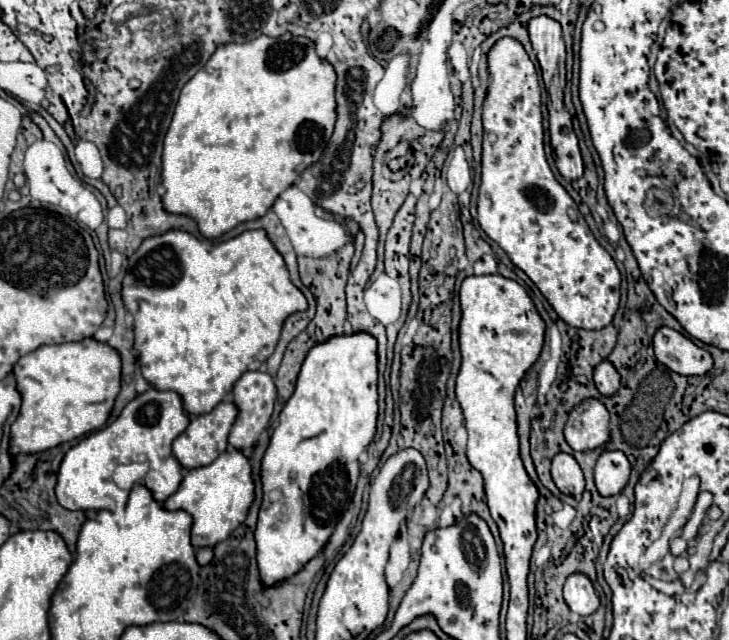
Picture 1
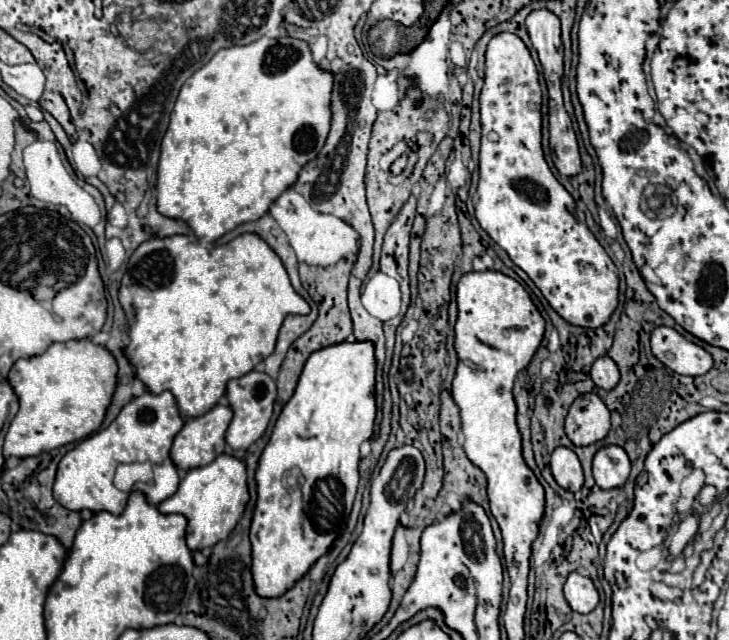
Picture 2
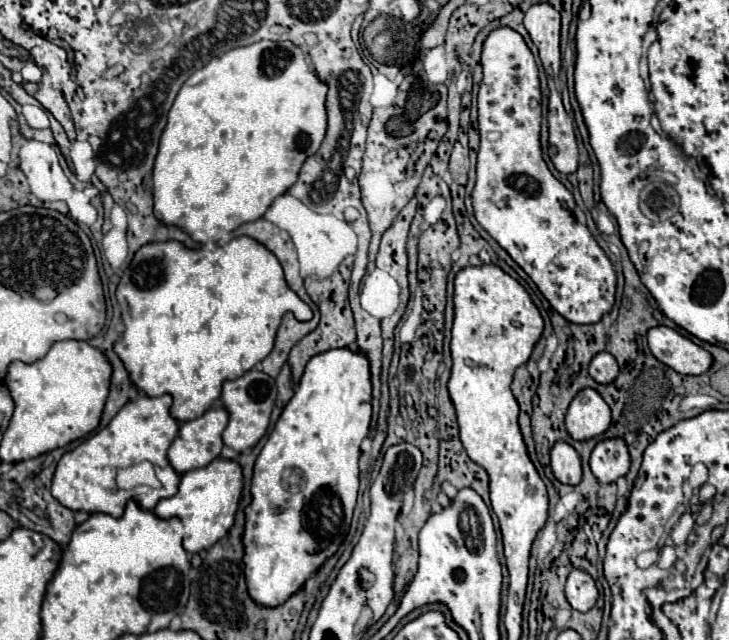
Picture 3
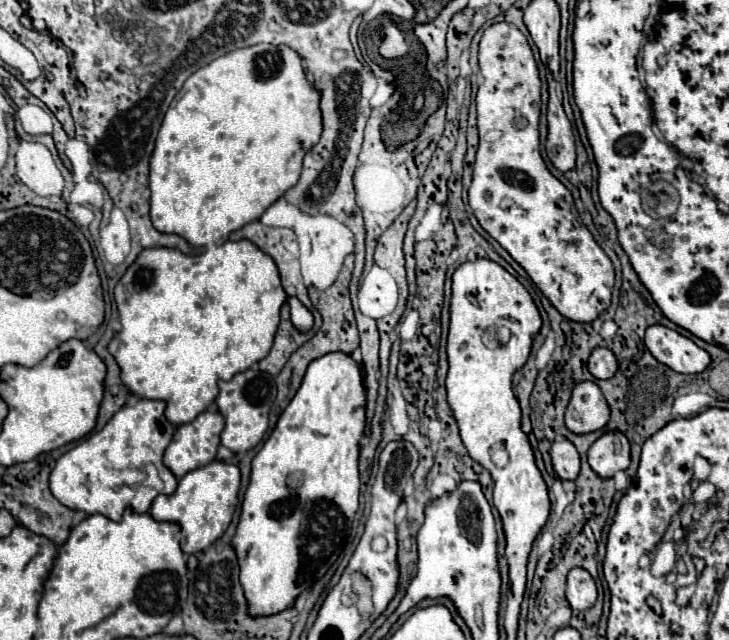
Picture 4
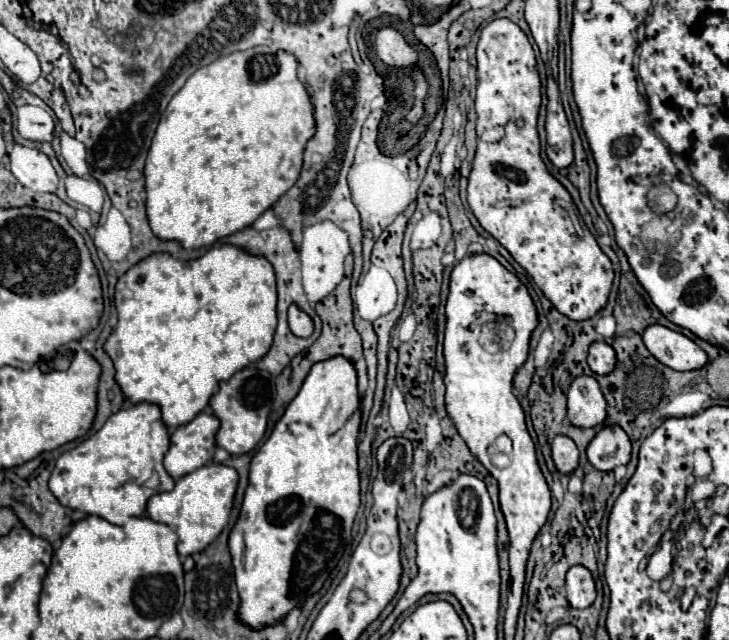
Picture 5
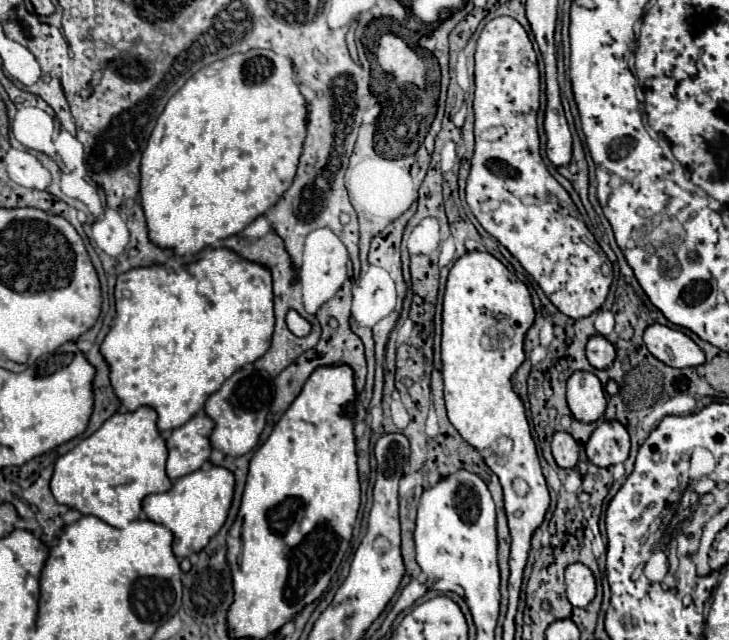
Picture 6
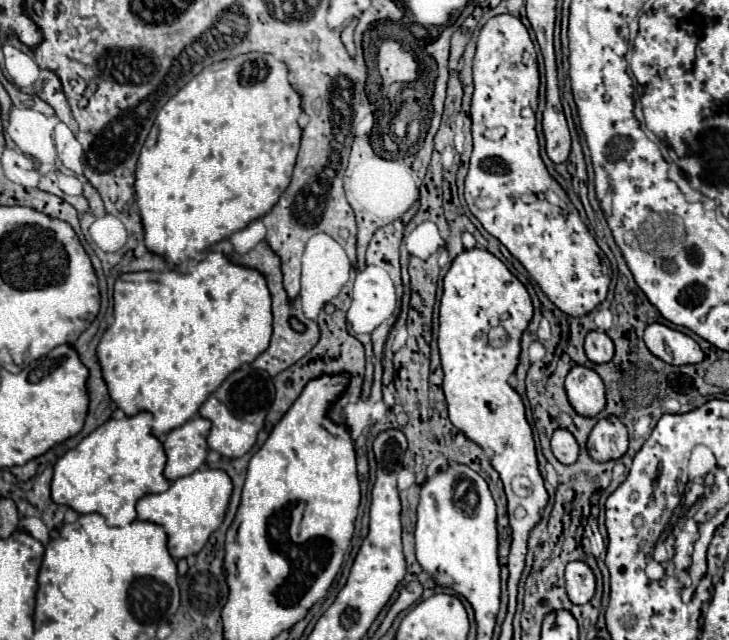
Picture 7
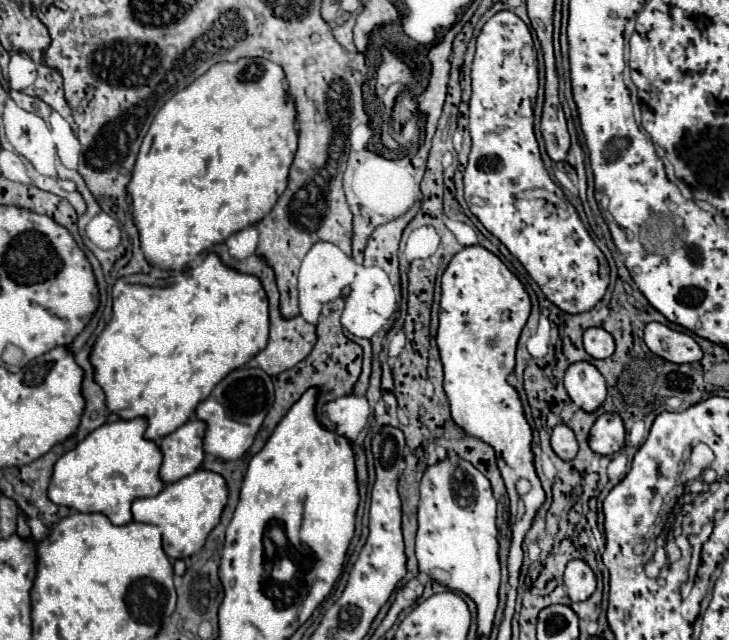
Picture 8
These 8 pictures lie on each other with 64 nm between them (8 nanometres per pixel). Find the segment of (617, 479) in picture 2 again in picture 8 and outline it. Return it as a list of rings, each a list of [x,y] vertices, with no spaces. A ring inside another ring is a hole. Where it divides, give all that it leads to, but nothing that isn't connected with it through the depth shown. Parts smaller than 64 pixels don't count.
[[[602,414],[590,430],[588,444],[592,452],[600,456],[610,456],[624,448],[624,438],[626,438],[626,430],[622,418],[618,414]]]

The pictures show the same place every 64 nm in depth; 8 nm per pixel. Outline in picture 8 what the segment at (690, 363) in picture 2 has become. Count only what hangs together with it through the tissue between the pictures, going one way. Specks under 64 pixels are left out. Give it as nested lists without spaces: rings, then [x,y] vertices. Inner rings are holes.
[[[660,322],[646,324],[644,342],[656,356],[674,364],[702,360],[702,350],[690,334],[676,332]]]

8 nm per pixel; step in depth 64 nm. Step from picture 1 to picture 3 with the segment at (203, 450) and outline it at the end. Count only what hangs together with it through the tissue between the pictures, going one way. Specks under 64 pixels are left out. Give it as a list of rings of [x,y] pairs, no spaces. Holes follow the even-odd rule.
[[[222,406],[210,408],[196,420],[182,422],[168,450],[168,460],[178,474],[202,468],[220,456],[222,432],[228,424],[228,412]]]

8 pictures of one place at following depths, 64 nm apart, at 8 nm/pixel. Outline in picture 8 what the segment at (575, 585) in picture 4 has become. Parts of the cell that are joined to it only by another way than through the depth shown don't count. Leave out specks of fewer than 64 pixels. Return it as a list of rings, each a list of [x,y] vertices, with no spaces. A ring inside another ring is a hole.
[[[572,560],[564,572],[566,592],[572,602],[582,602],[592,596],[596,590],[596,576],[584,560]]]

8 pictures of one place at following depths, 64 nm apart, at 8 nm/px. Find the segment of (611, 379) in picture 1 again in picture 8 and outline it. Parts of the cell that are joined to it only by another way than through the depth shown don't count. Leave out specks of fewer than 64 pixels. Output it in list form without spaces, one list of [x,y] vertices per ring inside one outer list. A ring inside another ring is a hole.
[[[588,328],[584,332],[584,350],[594,360],[604,360],[604,358],[610,358],[614,354],[614,340],[602,328]]]

